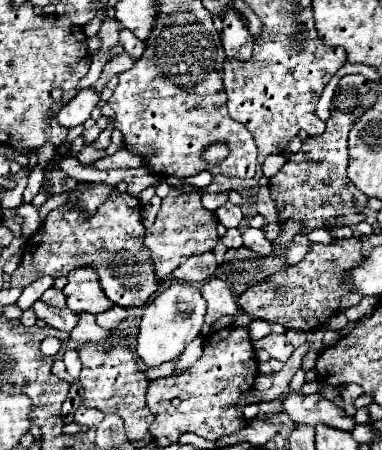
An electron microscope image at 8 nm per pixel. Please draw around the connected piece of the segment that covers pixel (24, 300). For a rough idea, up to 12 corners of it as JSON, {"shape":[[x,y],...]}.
{"shape":[[53,277],[27,285],[17,301],[19,309],[31,309],[53,287]]}

